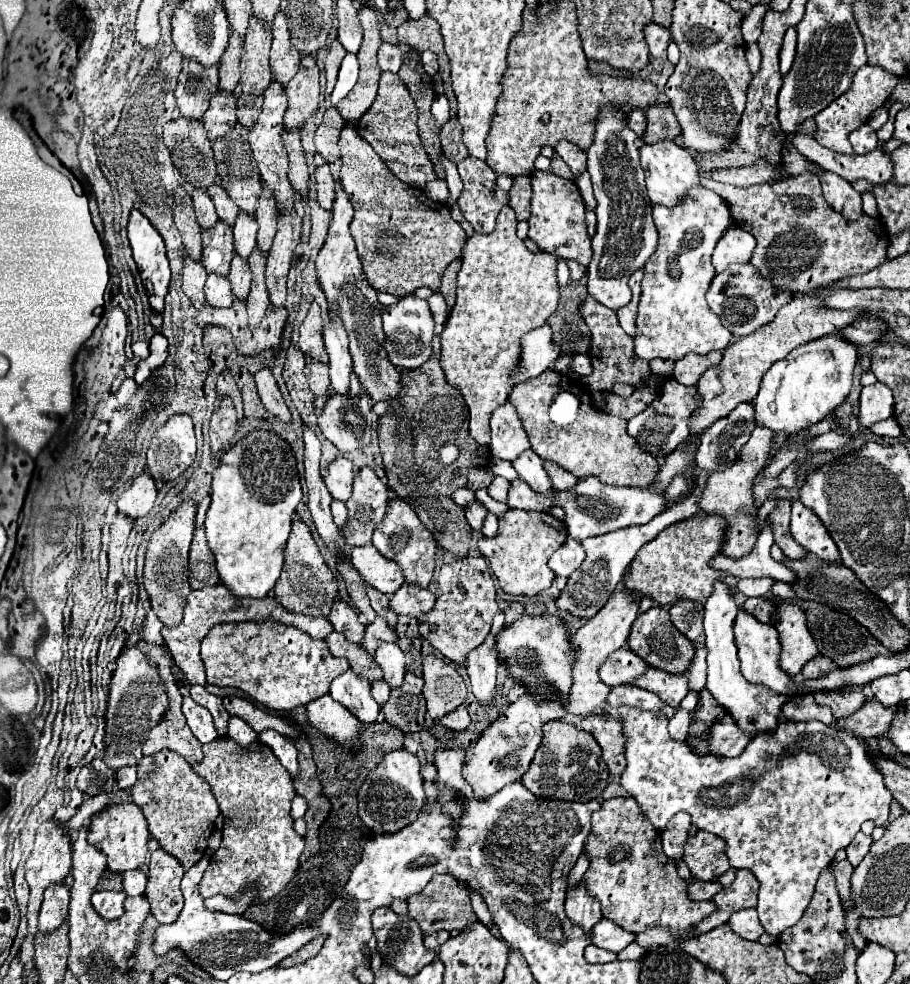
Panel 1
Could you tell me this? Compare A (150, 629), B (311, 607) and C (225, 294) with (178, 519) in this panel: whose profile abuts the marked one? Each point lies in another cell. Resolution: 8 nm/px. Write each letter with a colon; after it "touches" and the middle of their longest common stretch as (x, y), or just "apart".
A: touches (157, 617)
B: apart
C: apart

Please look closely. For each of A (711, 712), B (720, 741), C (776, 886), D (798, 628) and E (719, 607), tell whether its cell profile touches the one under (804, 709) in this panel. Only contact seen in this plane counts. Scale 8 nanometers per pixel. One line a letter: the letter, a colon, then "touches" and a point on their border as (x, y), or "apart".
A: apart
B: apart
C: touches (808, 720)
D: apart
E: touches (783, 704)

